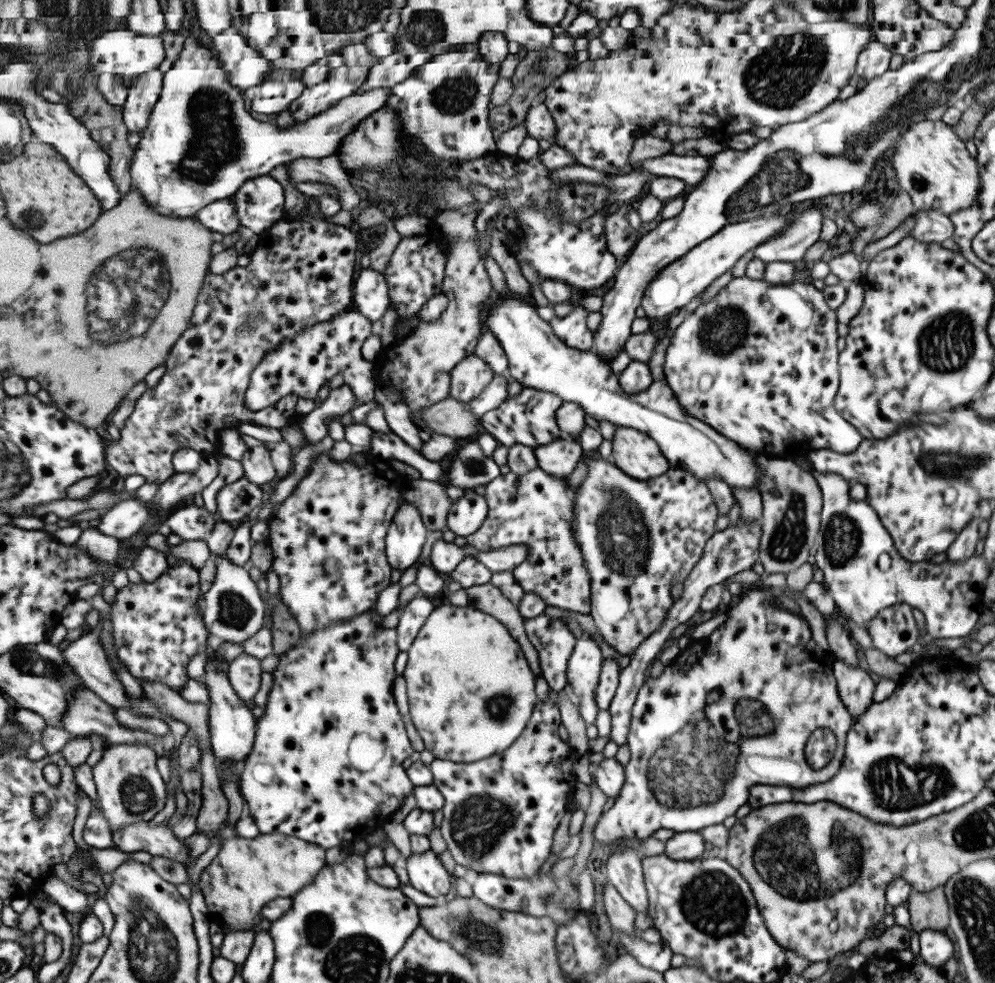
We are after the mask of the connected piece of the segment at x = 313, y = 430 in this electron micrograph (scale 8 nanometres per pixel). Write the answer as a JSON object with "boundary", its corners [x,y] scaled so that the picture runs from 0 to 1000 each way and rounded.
{"boundary":[[[345,390],[331,399],[330,404],[319,411],[309,423],[301,426],[302,436],[307,446],[307,453],[323,450],[331,442],[331,431],[343,427],[343,423],[358,416],[355,395]]]}

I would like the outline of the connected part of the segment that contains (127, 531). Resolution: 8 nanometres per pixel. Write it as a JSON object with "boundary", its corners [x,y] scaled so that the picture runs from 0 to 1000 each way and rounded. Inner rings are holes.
{"boundary":[[[137,507],[119,511],[106,525],[103,525],[97,539],[122,549],[132,547],[146,536],[152,528],[150,514]]]}

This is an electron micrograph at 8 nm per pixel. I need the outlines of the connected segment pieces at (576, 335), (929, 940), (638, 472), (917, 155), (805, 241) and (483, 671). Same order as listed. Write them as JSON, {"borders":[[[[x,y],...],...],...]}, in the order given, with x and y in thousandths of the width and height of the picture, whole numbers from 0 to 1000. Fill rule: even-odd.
{"borders":[[[[578,310],[566,321],[559,320],[552,326],[556,340],[571,353],[586,357],[594,356],[597,350],[597,340],[588,333],[591,316],[584,310]]],[[[928,946],[924,951],[925,975],[936,984],[948,982],[958,972],[958,960],[948,948]]],[[[622,434],[613,450],[616,472],[632,486],[654,488],[672,477],[670,468],[651,442],[634,434]]],[[[946,121],[914,127],[901,142],[893,160],[899,185],[914,198],[920,215],[942,213],[953,220],[959,214],[980,208],[984,195],[980,162],[972,156],[969,144],[962,140],[957,129],[948,126]]],[[[813,210],[813,212],[809,212],[809,214],[801,216],[801,218],[796,218],[792,229],[784,237],[757,252],[757,260],[767,268],[801,267],[801,264],[806,264],[809,255],[823,245],[825,222],[826,218],[823,212],[819,212],[819,210]]],[[[443,615],[433,624],[425,639],[421,641],[419,649],[417,649],[415,655],[411,657],[411,661],[408,661],[408,663],[409,672],[403,687],[409,694],[409,708],[411,708],[411,720],[413,720],[411,733],[417,737],[419,745],[423,746],[427,754],[428,762],[437,770],[453,772],[455,775],[472,776],[479,773],[482,774],[486,771],[494,770],[496,767],[508,765],[521,753],[522,747],[524,747],[526,741],[530,739],[532,730],[534,730],[533,726],[536,717],[541,713],[540,695],[523,660],[522,653],[518,651],[514,642],[499,628],[473,616]]]]}

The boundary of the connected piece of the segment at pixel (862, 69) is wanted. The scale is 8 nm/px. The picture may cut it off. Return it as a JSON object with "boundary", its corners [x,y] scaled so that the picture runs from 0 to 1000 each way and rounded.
{"boundary":[[[877,39],[861,58],[859,75],[870,82],[882,78],[892,70],[896,55]]]}

